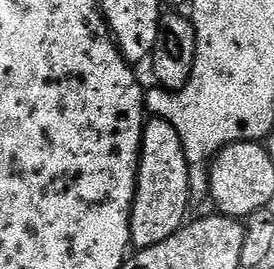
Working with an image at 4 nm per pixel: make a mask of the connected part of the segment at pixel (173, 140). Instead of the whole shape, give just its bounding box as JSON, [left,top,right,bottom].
[131,118,193,250]

